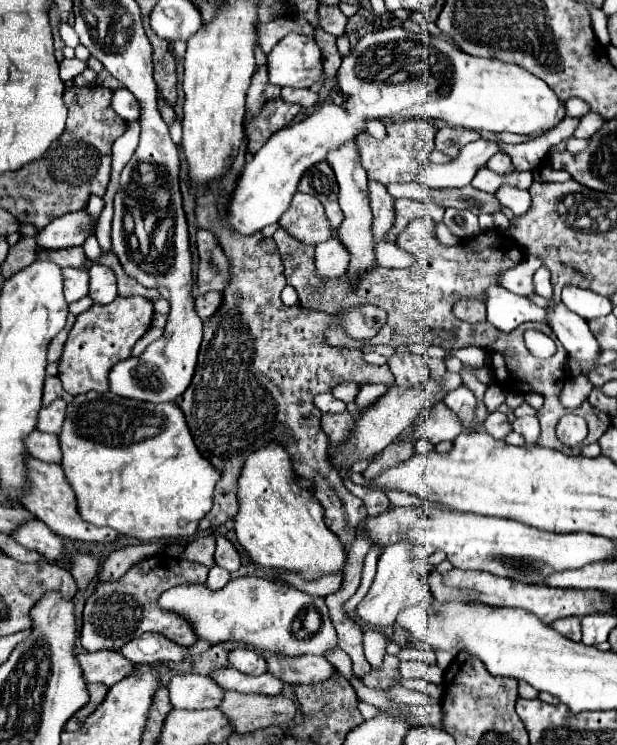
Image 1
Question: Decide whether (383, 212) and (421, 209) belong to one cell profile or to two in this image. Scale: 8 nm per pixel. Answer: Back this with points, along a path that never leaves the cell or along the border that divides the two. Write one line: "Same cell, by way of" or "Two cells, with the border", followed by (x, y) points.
Two cells, with the border (383, 242), (383, 238), (385, 238), (385, 236), (393, 228), (395, 217), (395, 200)

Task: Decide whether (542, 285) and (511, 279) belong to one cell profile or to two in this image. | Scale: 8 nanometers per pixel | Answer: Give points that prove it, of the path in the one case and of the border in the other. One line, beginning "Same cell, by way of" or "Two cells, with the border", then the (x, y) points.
Two cells, with the border (537, 295), (533, 286), (533, 276), (535, 275), (535, 272), (544, 265)

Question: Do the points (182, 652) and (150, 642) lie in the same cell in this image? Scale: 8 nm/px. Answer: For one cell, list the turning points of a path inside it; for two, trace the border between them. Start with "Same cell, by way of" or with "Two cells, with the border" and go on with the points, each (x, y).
Same cell, by way of (166, 644)

